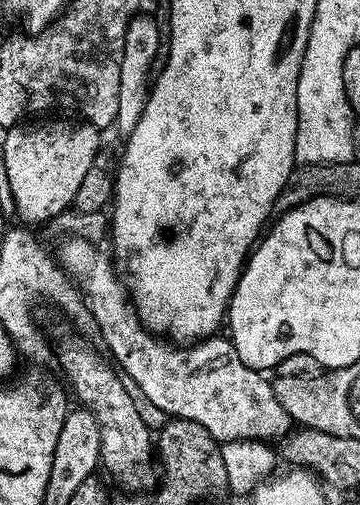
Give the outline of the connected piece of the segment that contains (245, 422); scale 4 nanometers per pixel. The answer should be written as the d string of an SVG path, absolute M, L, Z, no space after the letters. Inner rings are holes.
M70 235L67 236L67 238L67 241L59 247L58 253L56 252L56 260L58 264L66 270L67 277L69 277L80 290L86 302L86 309L90 313L90 320L95 326L98 324L98 333L102 336L103 343L106 344L107 350L105 349L105 352L112 358L113 364L117 366L121 372L132 376L133 381L136 382L141 391L144 391L144 395L148 397L148 400L151 401L151 403L154 403L156 407L162 409L169 418L191 421L192 423L200 423L200 427L204 427L204 431L208 431L208 435L212 435L215 441L219 443L225 443L228 441L253 441L255 439L274 439L270 437L278 437L277 439L282 439L291 432L292 422L290 416L288 415L288 411L284 411L284 407L280 407L280 399L276 399L273 384L271 384L269 380L265 381L265 379L262 378L265 376L263 376L259 370L248 367L248 363L244 363L244 359L240 359L240 355L236 355L236 347L234 346L233 341L227 339L225 336L215 335L213 337L206 338L205 341L190 343L185 347L179 347L177 344L171 343L169 340L151 333L150 330L142 324L141 319L138 318L138 312L134 310L133 304L128 300L128 290L126 286L122 284L122 278L116 272L111 258L107 256L107 254L105 257L100 250L94 249L93 245L95 244L85 237Z

